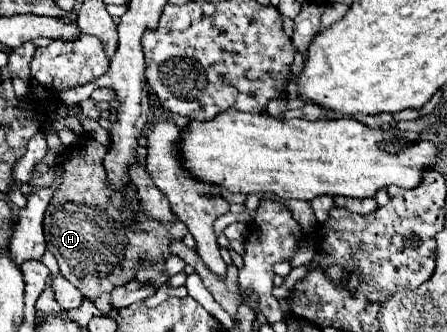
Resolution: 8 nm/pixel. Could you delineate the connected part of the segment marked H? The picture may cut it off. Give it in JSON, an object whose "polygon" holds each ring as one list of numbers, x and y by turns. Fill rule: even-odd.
{"polygon":[[89,141,87,145,73,145,65,149,63,155,63,179,61,179,61,189,55,191,47,213,45,213,45,239,47,239,47,249,55,255,59,263,61,275,71,281,99,311,109,313,111,311,111,291,119,285,125,285,133,279,135,269,139,265,139,257,169,257,169,243,181,239,187,233,187,227,181,221,163,225,151,217,147,217,139,205,137,191,133,185,125,187,127,195,121,195,113,189,109,189,107,179,105,179,105,169,101,165,101,159,105,157,107,149,105,145,97,141]]}

